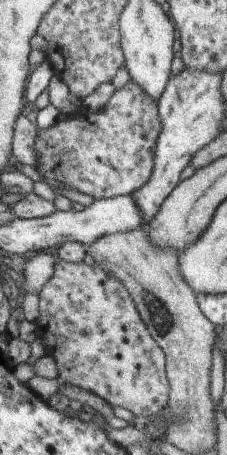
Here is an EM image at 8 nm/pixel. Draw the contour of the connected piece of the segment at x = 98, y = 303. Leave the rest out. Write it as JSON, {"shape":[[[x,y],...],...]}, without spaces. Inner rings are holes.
{"shape":[[[60,259],[55,260],[51,278],[39,288],[38,314],[34,321],[34,331],[39,339],[39,350],[43,350],[43,355],[50,355],[55,360],[58,376],[53,380],[32,377],[26,382],[26,386],[36,396],[48,402],[50,396],[58,392],[59,386],[71,384],[97,395],[111,407],[129,410],[135,417],[151,419],[166,407],[169,384],[165,375],[163,352],[149,336],[127,290],[99,264],[93,263],[89,266],[83,261],[67,264]]]}

